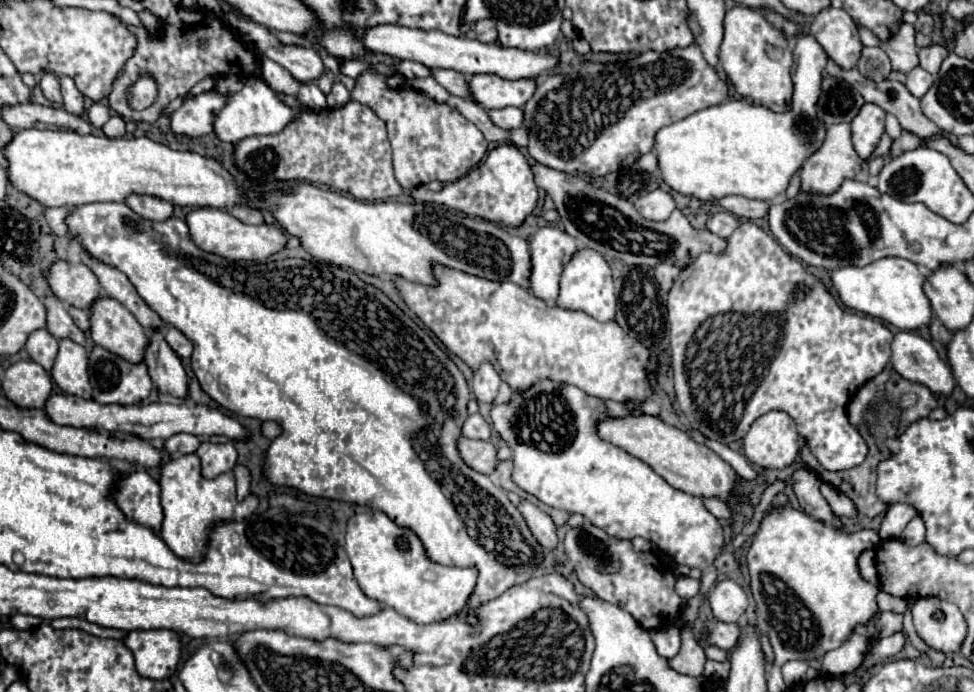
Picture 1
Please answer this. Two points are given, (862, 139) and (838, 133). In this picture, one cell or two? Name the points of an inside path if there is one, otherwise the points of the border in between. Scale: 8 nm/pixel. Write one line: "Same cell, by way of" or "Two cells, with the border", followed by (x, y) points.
Two cells, with the border (850, 123), (853, 146), (855, 147), (857, 154), (866, 162)

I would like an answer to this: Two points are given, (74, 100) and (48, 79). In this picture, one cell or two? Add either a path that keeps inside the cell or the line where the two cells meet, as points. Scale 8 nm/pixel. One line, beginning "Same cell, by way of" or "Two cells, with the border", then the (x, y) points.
Two cells, with the border (59, 77), (62, 97), (64, 100), (62, 106)

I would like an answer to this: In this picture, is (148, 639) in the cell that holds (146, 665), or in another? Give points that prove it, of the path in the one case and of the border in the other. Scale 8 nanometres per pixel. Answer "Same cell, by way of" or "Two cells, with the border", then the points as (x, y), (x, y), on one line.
Same cell, by way of (148, 652)

